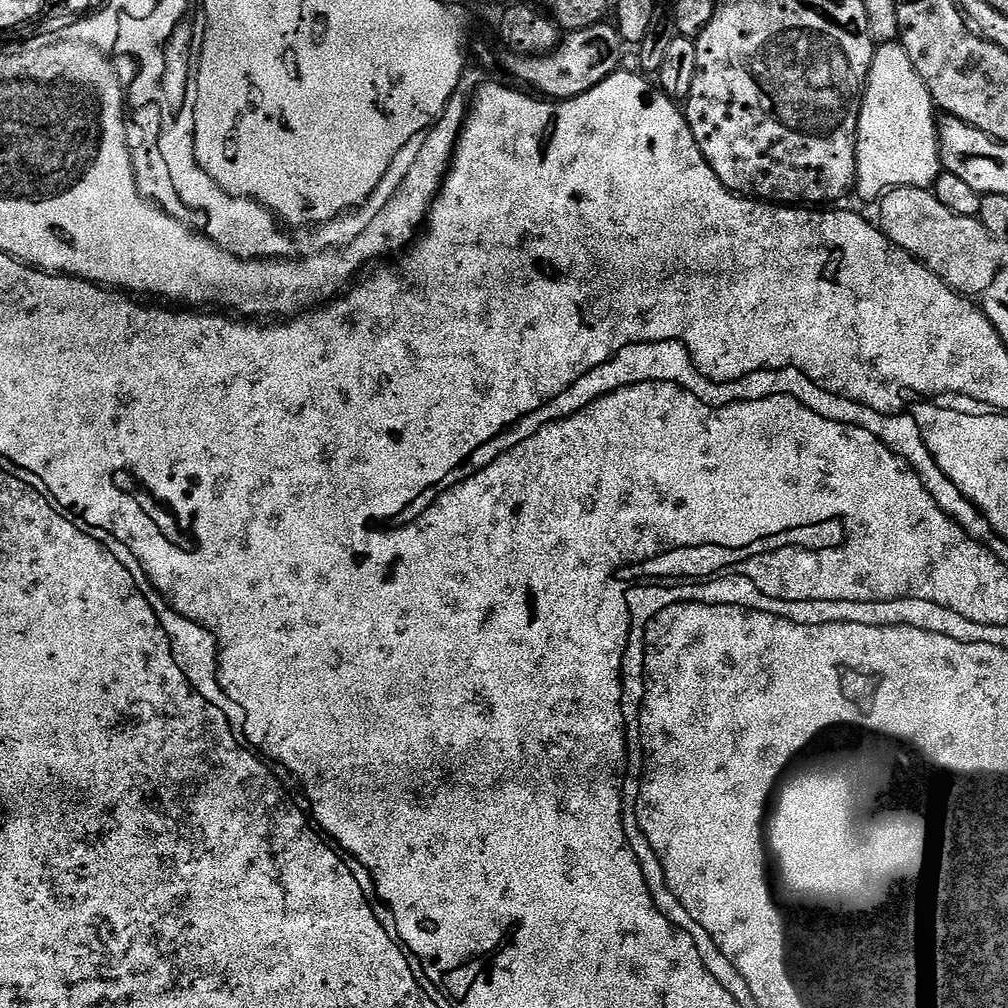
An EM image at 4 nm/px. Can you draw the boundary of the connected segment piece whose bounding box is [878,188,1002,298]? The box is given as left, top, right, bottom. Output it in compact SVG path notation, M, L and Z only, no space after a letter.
M894 188L891 192L884 193L878 201L878 207L880 207L880 220L878 219L879 227L884 231L899 248L906 250L915 260L919 260L921 264L924 264L929 270L932 271L936 277L941 280L943 284L953 288L955 292L960 293L965 298L976 298L988 289L994 282L996 275L1000 273L1002 267L1002 261L1000 261L1000 248L1001 245L988 233L985 228L980 224L979 219L975 216L959 216L954 214L950 210L946 210L946 206L942 206L942 202L938 202L935 191L926 188Z

